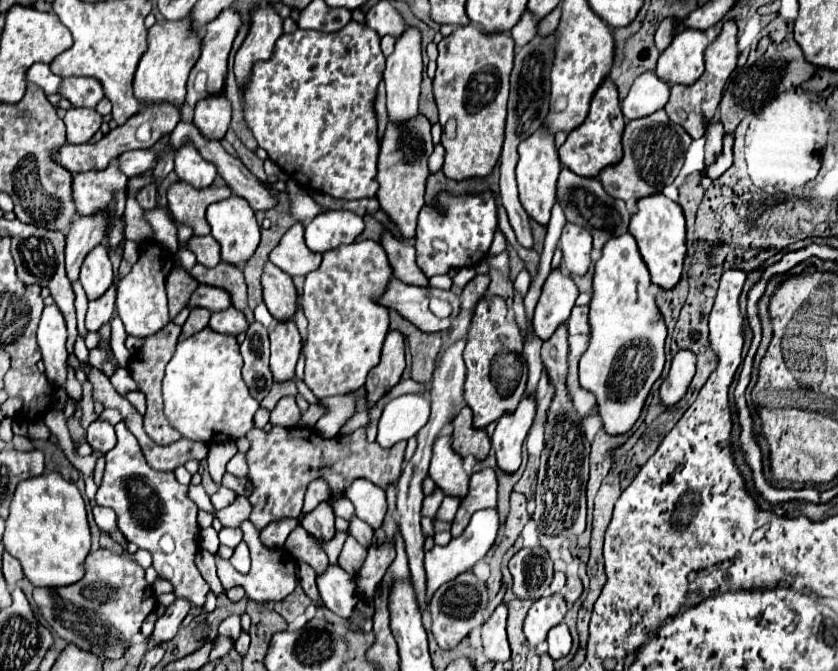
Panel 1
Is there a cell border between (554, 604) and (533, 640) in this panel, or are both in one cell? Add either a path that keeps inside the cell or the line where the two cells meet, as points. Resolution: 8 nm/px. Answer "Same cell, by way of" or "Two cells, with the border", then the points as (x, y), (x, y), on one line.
Same cell, by way of (544, 617)

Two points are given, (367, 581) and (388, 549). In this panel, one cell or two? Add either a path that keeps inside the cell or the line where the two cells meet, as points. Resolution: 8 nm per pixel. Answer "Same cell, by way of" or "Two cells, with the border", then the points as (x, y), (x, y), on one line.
Same cell, by way of (369, 581)

